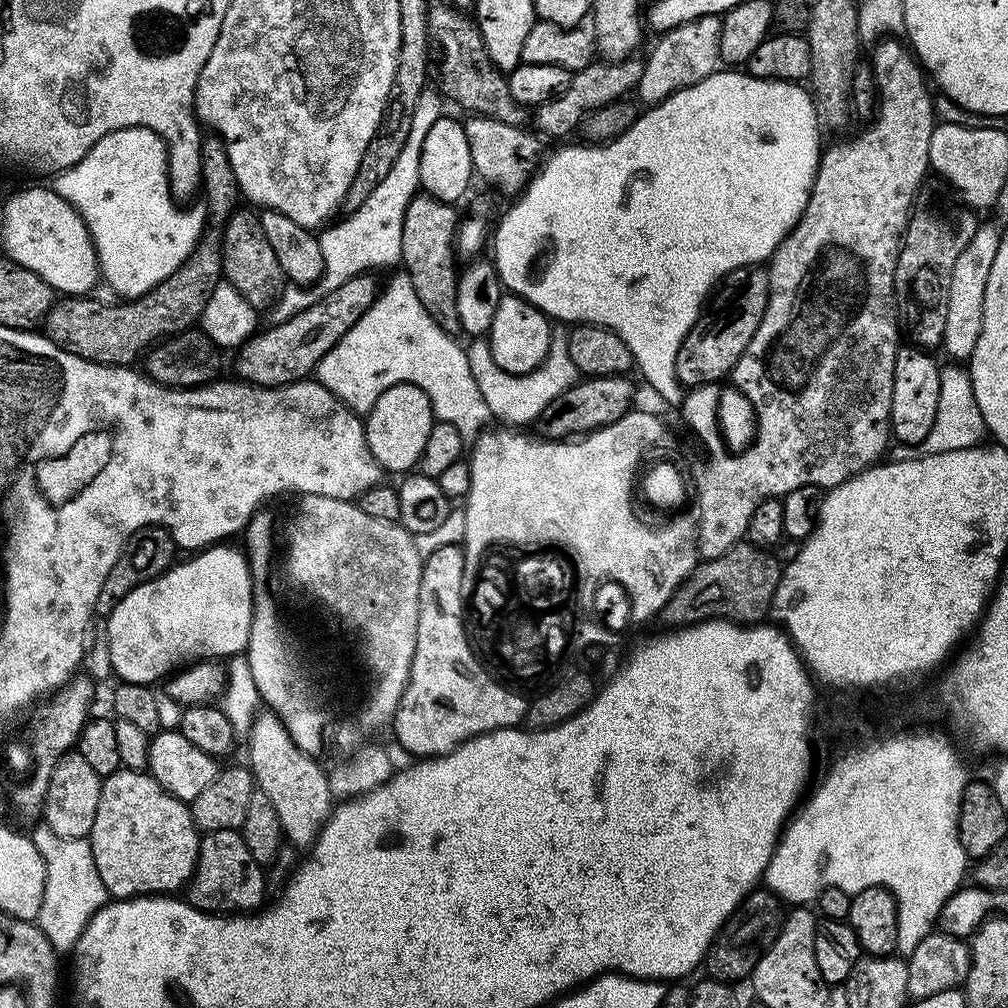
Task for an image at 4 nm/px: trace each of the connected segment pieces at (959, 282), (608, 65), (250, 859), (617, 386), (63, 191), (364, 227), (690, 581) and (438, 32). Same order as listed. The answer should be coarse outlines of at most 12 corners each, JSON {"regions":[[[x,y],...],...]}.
{"regions":[[[982,225],[950,264],[942,345],[967,361],[982,334],[1002,235]],[[645,57],[593,62],[535,109],[544,136],[639,89]],[[237,829],[207,833],[186,899],[251,914],[264,872]],[[627,375],[577,382],[538,427],[566,440],[618,422],[633,407]],[[157,132],[106,134],[54,191],[139,298],[197,248]],[[420,93],[406,146],[378,190],[318,239],[325,289],[400,260],[422,142],[445,115]],[[754,544],[701,559],[662,609],[668,626],[773,611],[782,560]],[[451,3],[428,6],[439,91],[465,113],[523,125],[480,30]]]}

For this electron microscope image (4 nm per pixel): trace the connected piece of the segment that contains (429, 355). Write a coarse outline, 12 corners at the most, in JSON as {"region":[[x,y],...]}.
{"region":[[400,272],[319,361],[357,414],[416,385],[470,442],[491,408]]}

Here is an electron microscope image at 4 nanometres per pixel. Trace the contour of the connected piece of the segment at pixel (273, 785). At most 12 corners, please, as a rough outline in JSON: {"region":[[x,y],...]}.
{"region":[[271,710],[247,767],[285,841],[311,849],[334,807],[328,772]]}

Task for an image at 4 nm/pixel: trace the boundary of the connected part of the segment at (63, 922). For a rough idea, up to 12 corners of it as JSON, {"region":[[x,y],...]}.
{"region":[[42,822],[30,835],[46,866],[40,916],[71,953],[109,903],[87,839]]}

